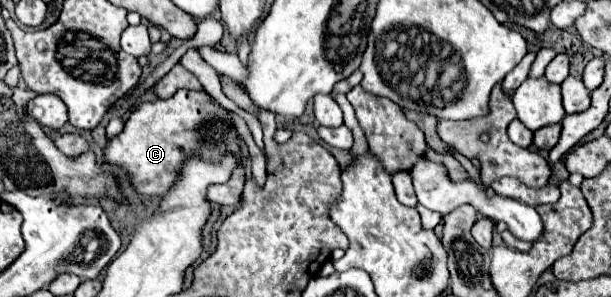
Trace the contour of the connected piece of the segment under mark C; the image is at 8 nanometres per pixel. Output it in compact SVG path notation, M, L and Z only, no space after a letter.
M179 89L169 99L155 99L141 103L125 121L125 127L119 135L107 141L105 159L109 163L121 165L131 177L139 193L145 195L163 195L171 191L181 177L181 167L191 155L199 155L211 161L221 161L227 155L235 155L237 165L227 183L209 185L207 201L213 205L231 205L235 207L241 199L245 183L245 165L241 153L241 137L231 125L231 111L221 107L207 91L197 89Z

